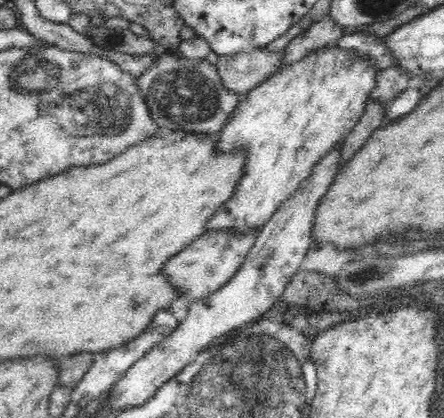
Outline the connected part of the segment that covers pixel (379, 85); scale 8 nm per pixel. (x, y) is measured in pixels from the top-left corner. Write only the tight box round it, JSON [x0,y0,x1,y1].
[370,66,410,104]

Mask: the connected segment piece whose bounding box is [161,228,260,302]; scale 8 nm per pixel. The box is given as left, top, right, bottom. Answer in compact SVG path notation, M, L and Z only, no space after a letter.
M260 228L250 230L248 234L232 234L227 230L222 232L205 232L195 238L186 248L175 254L161 268L167 281L177 288L177 294L190 302L206 298L224 286L237 272L238 267L245 261L249 250L255 243Z

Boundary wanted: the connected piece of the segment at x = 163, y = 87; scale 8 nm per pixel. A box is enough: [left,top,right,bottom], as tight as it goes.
[135,55,242,136]

